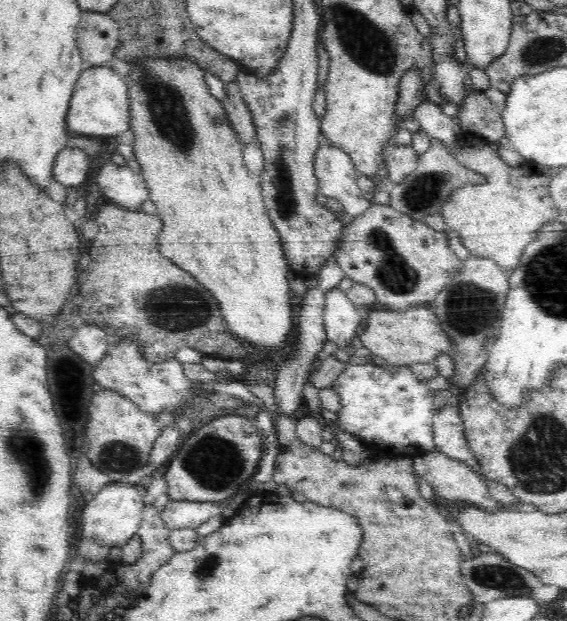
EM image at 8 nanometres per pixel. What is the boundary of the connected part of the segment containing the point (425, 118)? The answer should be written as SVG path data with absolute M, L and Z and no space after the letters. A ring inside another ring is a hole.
M430 101L419 104L414 109L414 117L425 133L438 139L449 150L453 147L457 134L462 132L460 125L443 113L442 105Z

